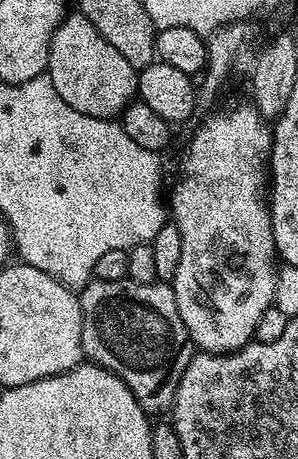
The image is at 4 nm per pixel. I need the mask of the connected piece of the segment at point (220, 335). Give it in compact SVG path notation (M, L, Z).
M245 103L245 105L236 105L233 109L220 109L217 113L212 113L200 126L196 129L196 134L188 141L188 154L184 157L184 166L180 169L180 178L176 181L176 186L171 186L170 189L170 217L171 220L180 228L182 231L182 259L178 259L178 271L172 277L170 282L172 290L174 291L174 299L178 303L178 315L182 315L182 323L186 327L188 332L189 342L197 350L206 353L233 353L235 349L241 349L244 345L247 345L249 341L253 340L256 335L256 328L258 327L258 319L262 319L262 311L273 308L276 299L276 275L278 272L278 258L276 256L276 244L274 243L274 231L272 230L272 211L269 205L270 201L270 165L269 158L272 155L272 129L270 128L269 122L265 118L261 117L260 112L256 110L255 105L251 103Z

